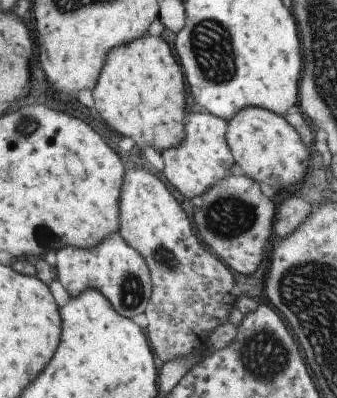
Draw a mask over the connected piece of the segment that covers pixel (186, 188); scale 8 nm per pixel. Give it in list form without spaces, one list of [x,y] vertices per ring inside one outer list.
[[[208,111],[205,113],[193,113],[186,127],[186,139],[183,144],[172,150],[164,150],[161,153],[161,157],[165,165],[163,175],[167,178],[167,181],[169,181],[182,195],[192,199],[192,197],[196,197],[196,195],[202,197],[211,188],[216,186],[217,183],[238,173],[238,167],[233,150],[229,146],[229,140],[227,139],[229,123],[226,120],[212,115]]]

